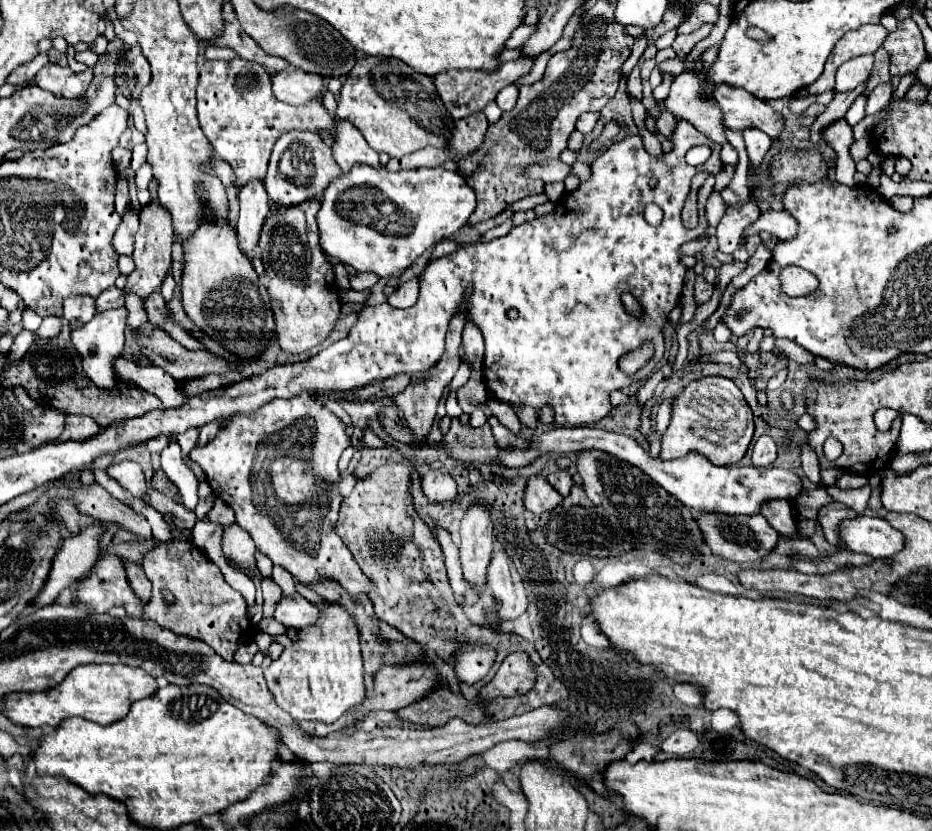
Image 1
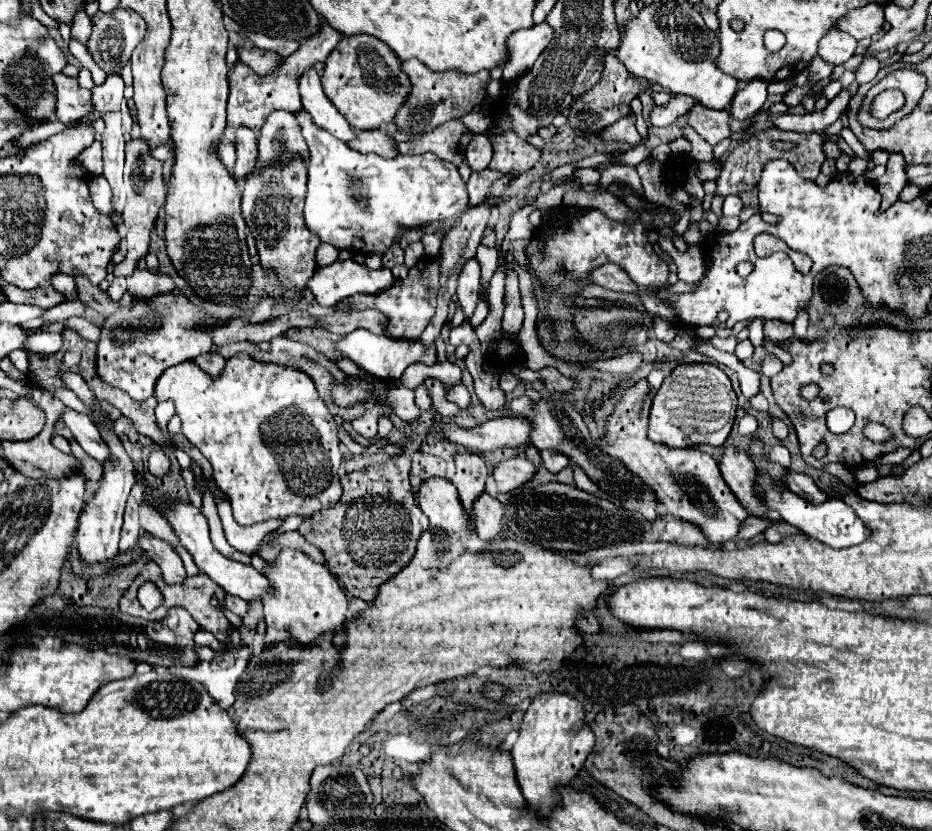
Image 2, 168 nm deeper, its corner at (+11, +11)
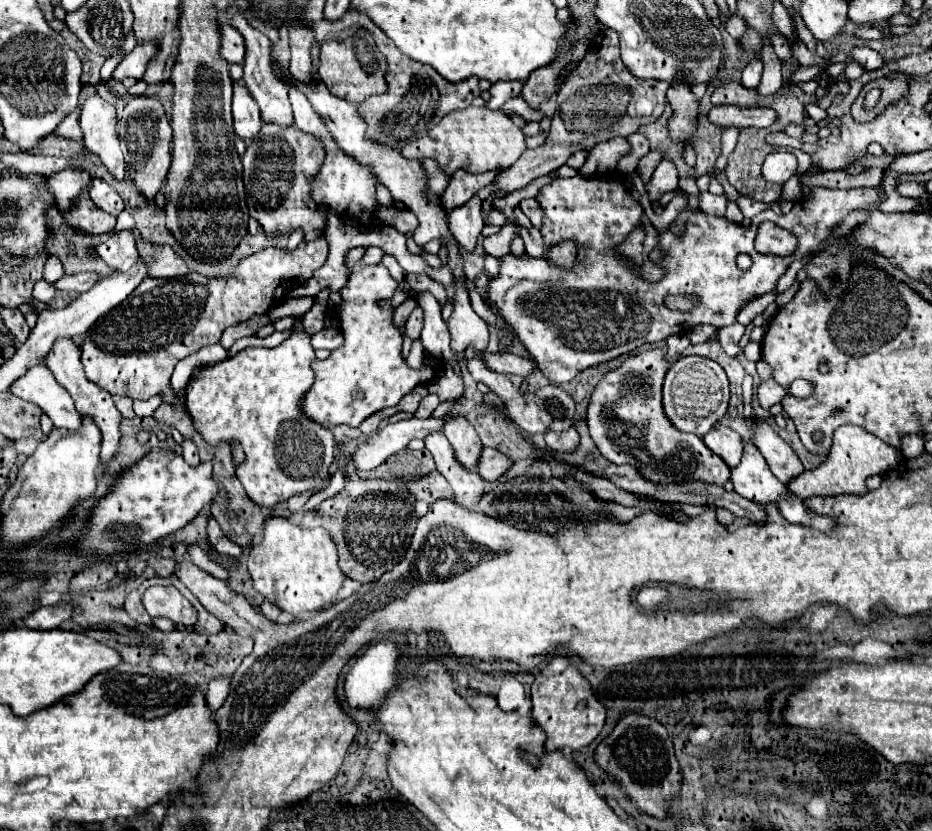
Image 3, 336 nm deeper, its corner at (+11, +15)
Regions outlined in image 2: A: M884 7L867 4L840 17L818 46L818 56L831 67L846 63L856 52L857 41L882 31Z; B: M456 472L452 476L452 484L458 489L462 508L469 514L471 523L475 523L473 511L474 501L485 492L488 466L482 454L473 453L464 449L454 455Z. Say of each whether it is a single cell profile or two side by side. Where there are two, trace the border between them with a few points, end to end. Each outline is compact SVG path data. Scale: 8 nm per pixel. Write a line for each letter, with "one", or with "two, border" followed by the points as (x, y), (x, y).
A: two, border (834, 27), (846, 32), (856, 41)
B: one

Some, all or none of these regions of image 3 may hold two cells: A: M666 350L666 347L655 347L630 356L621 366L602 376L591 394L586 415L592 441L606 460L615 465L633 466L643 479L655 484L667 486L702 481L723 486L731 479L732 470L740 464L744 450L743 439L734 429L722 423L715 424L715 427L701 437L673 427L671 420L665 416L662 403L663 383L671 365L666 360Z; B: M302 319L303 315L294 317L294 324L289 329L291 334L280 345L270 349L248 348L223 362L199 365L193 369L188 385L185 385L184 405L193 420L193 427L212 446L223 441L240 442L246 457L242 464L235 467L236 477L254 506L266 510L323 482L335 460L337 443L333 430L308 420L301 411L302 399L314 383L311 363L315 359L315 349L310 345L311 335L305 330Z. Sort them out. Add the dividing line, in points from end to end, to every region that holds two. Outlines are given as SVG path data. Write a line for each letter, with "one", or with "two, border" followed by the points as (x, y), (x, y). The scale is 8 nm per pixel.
A: two, border (701, 437), (716, 454), (731, 470)
B: one

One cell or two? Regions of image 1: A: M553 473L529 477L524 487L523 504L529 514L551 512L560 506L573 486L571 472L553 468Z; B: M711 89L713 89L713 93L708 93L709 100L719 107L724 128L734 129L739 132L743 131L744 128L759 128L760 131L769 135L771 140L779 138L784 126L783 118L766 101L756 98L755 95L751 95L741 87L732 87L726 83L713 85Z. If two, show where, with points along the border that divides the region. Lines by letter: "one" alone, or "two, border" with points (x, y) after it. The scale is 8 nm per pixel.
A: two, border (545, 474), (546, 480), (563, 497)
B: one

